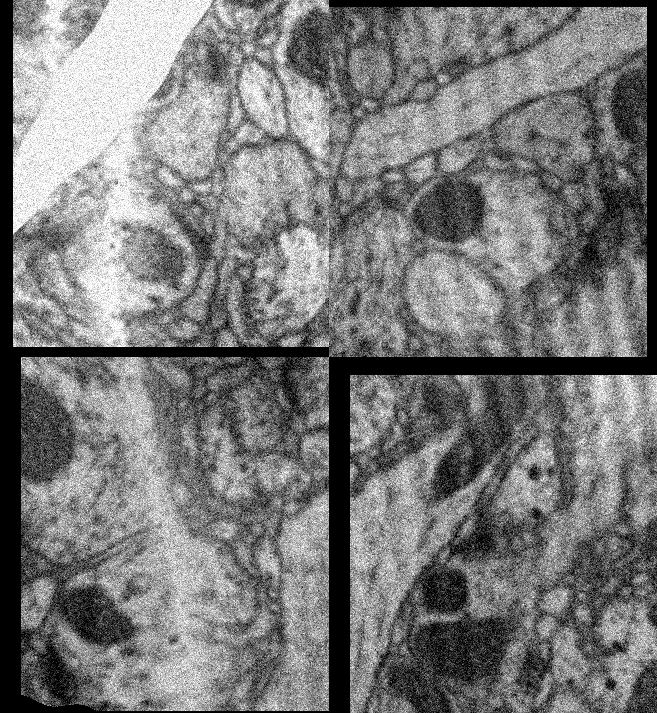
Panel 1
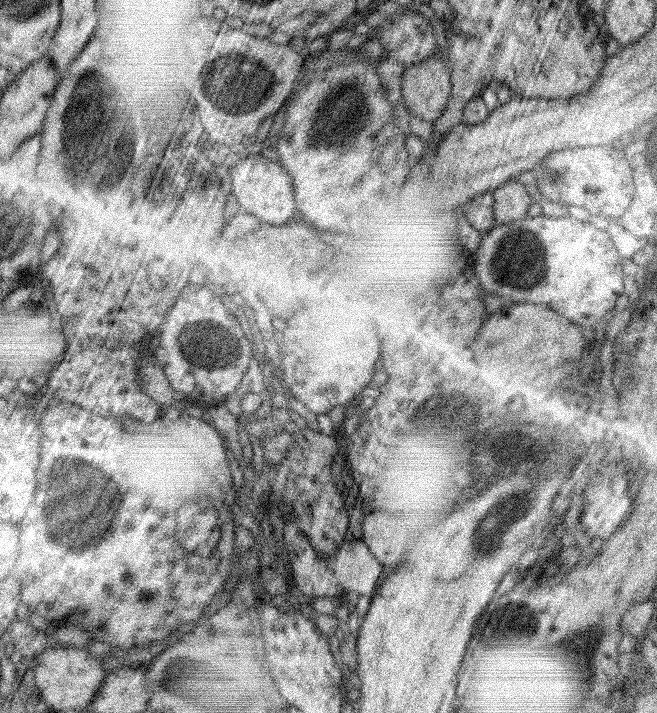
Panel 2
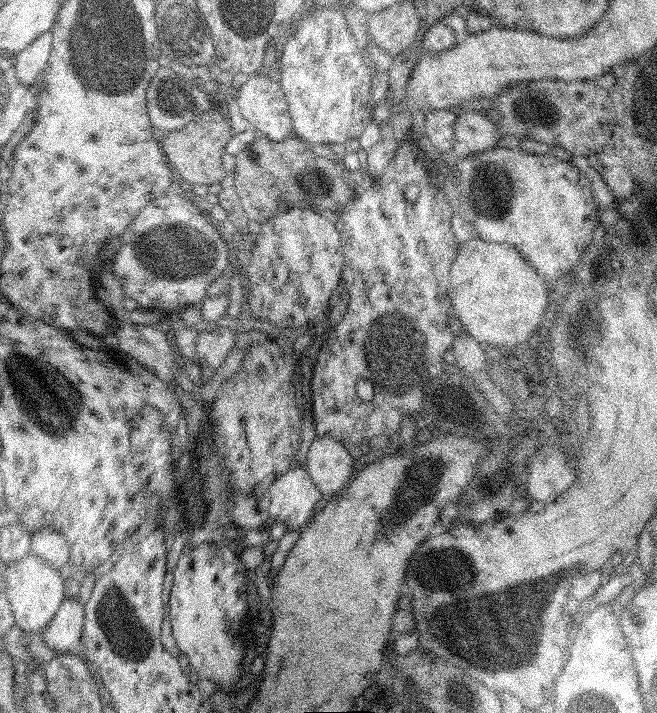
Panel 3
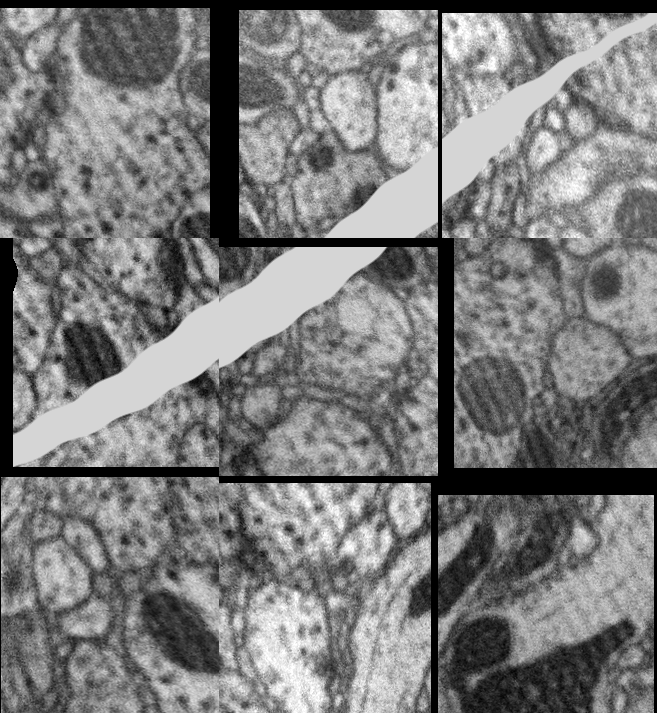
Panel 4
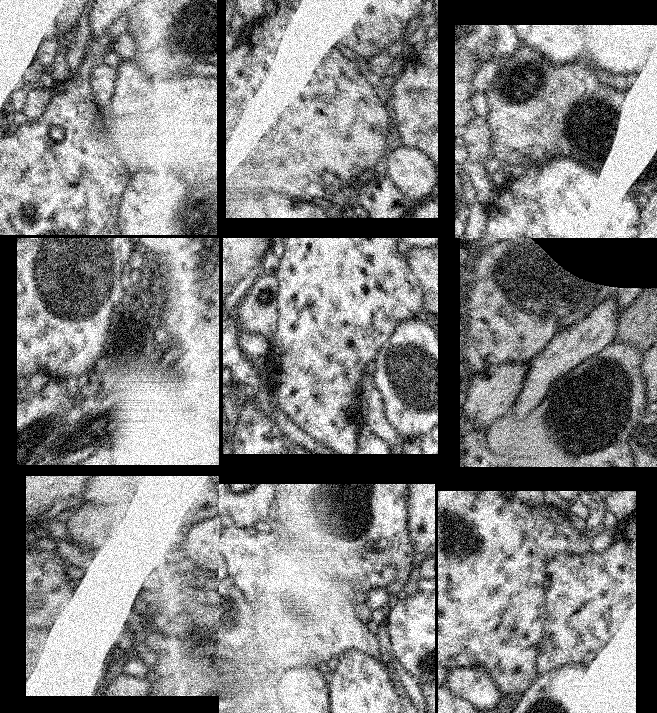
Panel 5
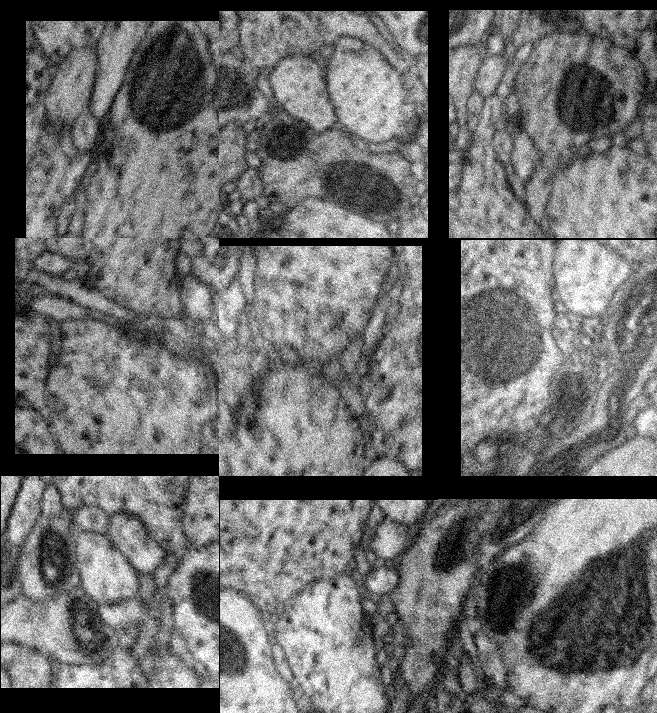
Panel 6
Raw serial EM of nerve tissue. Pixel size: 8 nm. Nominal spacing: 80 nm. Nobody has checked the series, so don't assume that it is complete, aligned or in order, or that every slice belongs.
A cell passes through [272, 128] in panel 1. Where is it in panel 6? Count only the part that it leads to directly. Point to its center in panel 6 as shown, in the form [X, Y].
[298, 83]

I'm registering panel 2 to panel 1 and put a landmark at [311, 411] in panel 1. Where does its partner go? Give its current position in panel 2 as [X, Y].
[363, 488]

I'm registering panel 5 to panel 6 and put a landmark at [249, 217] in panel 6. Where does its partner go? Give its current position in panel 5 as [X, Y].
[475, 175]

